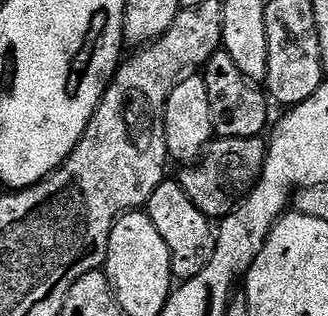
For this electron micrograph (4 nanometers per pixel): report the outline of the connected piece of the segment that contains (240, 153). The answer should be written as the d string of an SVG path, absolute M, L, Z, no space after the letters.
M265 136L248 139L218 137L210 142L197 163L183 168L182 174L177 174L176 180L188 195L188 199L192 199L196 207L200 207L204 216L211 219L227 217L257 187L258 180L262 178L267 148L268 141Z

